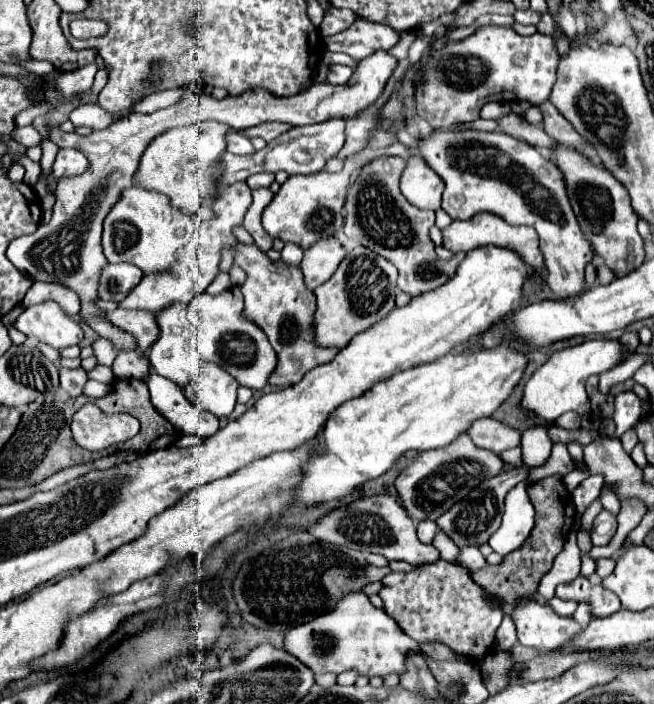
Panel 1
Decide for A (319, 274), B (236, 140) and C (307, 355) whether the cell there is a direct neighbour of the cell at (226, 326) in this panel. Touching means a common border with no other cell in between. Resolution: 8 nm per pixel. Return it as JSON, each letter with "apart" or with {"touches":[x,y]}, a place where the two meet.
{"A":"apart","B":"apart","C":{"touches":[261,332]}}

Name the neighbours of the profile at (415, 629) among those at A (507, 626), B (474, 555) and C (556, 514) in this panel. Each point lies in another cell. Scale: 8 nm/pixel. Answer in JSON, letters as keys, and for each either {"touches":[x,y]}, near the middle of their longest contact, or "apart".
{"A":{"touches":[498,628]},"B":{"touches":[463,566]},"C":{"touches":[486,590]}}

